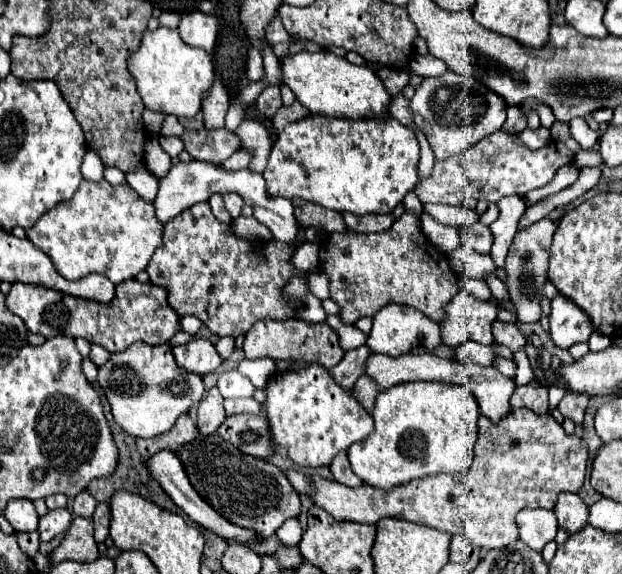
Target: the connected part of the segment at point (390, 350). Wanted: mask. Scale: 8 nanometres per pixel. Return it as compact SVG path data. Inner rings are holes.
M387 304L373 316L373 328L367 338L367 346L375 354L387 354L387 356L401 356L413 350L433 350L441 344L441 336L437 330L437 322L425 318L419 310L413 310L403 304Z

